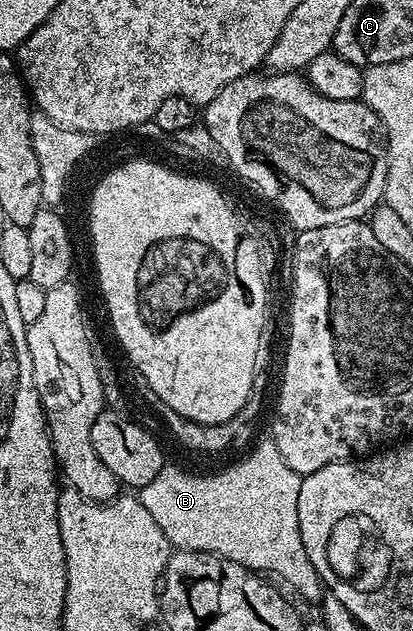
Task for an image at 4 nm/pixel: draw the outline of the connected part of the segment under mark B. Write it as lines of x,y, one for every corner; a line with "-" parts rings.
264,438
244,460
212,476
194,476
171,462
164,463
157,478
138,489
137,495
172,549
212,552
252,572
281,574
307,602
313,602
324,595
325,585
301,542
297,522
300,479
281,458
275,441

